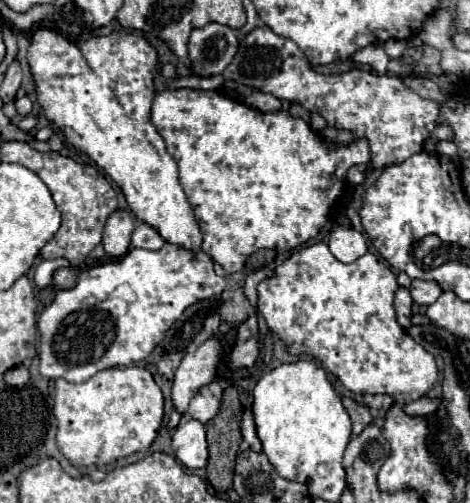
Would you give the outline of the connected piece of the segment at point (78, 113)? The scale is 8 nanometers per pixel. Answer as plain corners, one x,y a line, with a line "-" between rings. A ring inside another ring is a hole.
41,28
33,32
31,46
27,50
31,74
37,84
37,102
45,110
45,116
63,130
69,144
85,152
97,166
101,166
113,182
125,194
125,200
137,220
153,226
165,242
177,244
193,254
201,250
201,230
187,202
187,196
177,180
177,162
165,150
165,142
149,120
151,102
155,96
153,74
157,70
157,52
141,36
129,32
115,32
109,36
93,36
91,40
77,44
67,42
61,34

